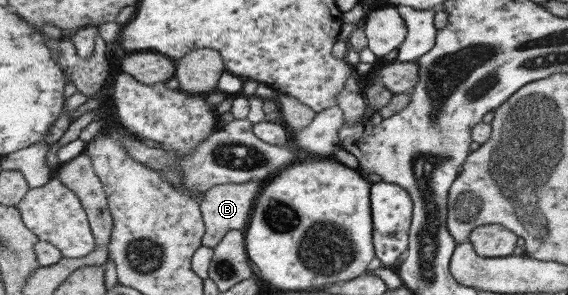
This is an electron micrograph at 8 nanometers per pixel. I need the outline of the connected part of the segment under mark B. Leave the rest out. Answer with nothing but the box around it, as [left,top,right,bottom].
[198,179,262,249]

